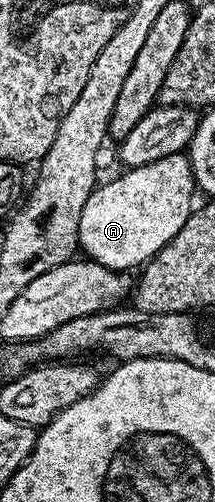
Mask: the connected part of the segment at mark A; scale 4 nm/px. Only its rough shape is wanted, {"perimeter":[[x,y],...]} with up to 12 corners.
{"perimeter":[[186,153],[96,187],[78,247],[139,268],[183,228],[197,192]]}

